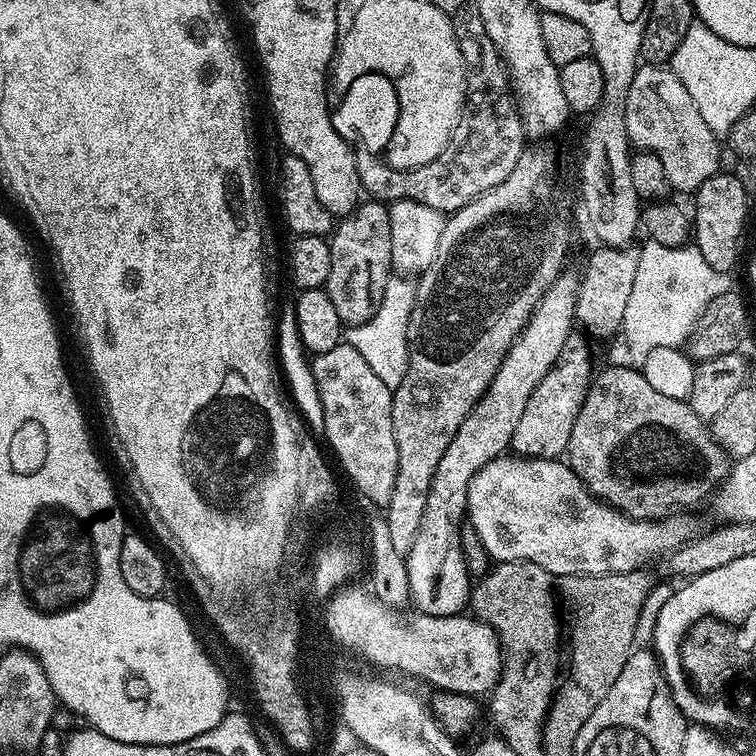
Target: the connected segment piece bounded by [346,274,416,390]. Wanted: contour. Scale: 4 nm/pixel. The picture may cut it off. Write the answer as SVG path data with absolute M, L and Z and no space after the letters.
M393 275L386 282L386 288L382 294L382 302L378 310L364 324L354 324L347 329L346 343L354 346L362 358L370 365L370 370L386 382L386 386L395 389L402 382L408 365L408 319L410 310L414 306L416 286L411 279L403 275Z

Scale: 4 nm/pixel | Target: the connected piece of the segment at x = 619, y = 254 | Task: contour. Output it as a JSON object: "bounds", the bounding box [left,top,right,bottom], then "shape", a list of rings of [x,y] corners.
{"bounds":[575,246,640,341],"shape":[[[600,246],[597,249],[580,276],[575,319],[575,323],[579,327],[581,324],[580,328],[586,330],[593,341],[608,340],[615,332],[617,335],[623,329],[626,301],[630,299],[630,290],[634,287],[634,270],[638,270],[640,257],[640,248],[636,246]]]}

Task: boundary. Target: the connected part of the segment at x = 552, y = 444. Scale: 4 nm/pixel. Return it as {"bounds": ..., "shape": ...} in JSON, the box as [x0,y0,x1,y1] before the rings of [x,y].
{"bounds":[510,332,594,460],"shape":[[[573,332],[569,335],[554,366],[526,400],[526,407],[522,410],[510,445],[517,455],[529,459],[551,460],[561,457],[567,451],[570,431],[594,372],[588,344],[590,345],[589,339],[583,333]]]}

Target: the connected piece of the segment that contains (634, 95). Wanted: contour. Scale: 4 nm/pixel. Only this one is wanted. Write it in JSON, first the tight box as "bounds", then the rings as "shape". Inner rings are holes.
{"bounds":[626,63,721,193],"shape":[[[641,63],[634,74],[634,82],[628,84],[628,93],[626,94],[626,130],[628,139],[637,149],[645,152],[658,154],[658,159],[662,161],[662,167],[666,170],[666,178],[673,189],[680,192],[695,193],[697,188],[706,182],[706,178],[715,176],[721,171],[720,164],[720,144],[721,141],[702,122],[702,114],[698,106],[694,106],[694,98],[682,86],[682,82],[673,74],[671,67],[658,64]]]}

